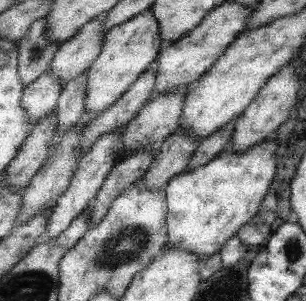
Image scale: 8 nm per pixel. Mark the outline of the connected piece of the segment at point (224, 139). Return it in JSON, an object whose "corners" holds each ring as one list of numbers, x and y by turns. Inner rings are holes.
{"corners":[[237,117,225,124,222,128,219,128,219,131,213,132,207,139,201,141,193,157,191,157,186,170,195,170,199,166,205,166,209,160,213,160,213,158,223,152,230,142,233,131,235,131,235,123,237,123]]}

